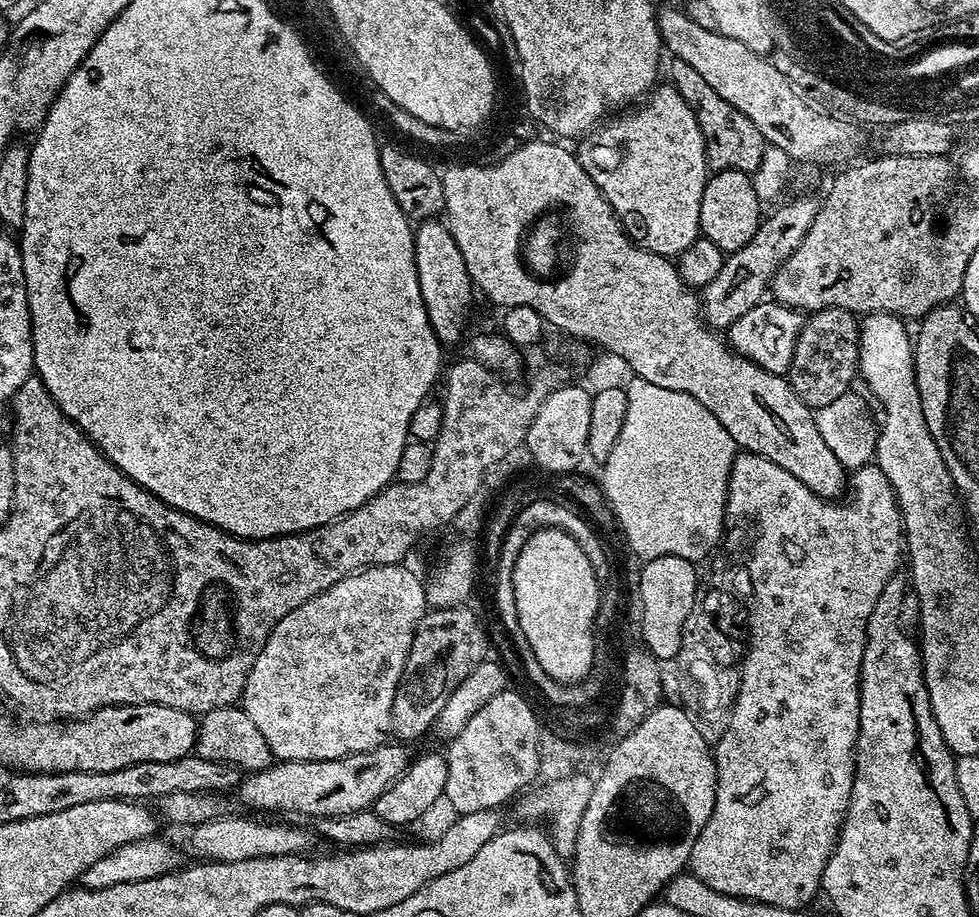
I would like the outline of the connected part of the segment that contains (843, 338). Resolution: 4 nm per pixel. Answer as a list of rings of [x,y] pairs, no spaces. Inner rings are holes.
[[[823,308],[805,319],[786,379],[808,408],[815,410],[828,406],[851,389],[849,383],[855,381],[859,371],[859,338],[859,321],[855,313],[845,308]]]

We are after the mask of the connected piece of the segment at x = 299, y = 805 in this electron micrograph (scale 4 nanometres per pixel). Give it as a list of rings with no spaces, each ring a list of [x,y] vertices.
[[[385,742],[377,746],[374,750],[370,750],[369,752],[359,752],[358,754],[350,754],[349,756],[344,756],[340,760],[281,760],[279,762],[273,762],[268,768],[263,768],[261,772],[253,772],[245,775],[243,779],[241,779],[238,785],[240,800],[246,807],[253,808],[253,810],[248,809],[253,813],[264,814],[260,812],[285,812],[286,815],[292,816],[288,818],[298,818],[294,816],[309,816],[309,818],[315,818],[318,816],[345,816],[346,814],[354,814],[363,808],[371,809],[381,794],[386,791],[386,789],[393,784],[396,779],[405,772],[405,770],[408,769],[410,755],[408,756],[408,752],[404,748],[407,747],[400,742]]]

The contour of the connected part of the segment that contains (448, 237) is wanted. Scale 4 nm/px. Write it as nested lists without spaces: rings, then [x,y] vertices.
[[[436,218],[421,221],[413,236],[419,289],[422,290],[422,300],[427,308],[428,321],[441,345],[454,344],[464,332],[472,296],[474,297],[474,285],[469,278],[461,251],[443,221]]]

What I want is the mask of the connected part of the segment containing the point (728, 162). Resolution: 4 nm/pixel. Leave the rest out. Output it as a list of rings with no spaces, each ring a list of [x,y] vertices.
[[[678,59],[671,61],[668,72],[672,87],[682,94],[686,106],[694,110],[694,118],[698,118],[698,130],[702,130],[704,149],[706,150],[706,162],[712,172],[722,170],[738,170],[749,174],[759,170],[762,156],[766,147],[762,134],[742,110],[734,110],[726,98],[722,98],[709,86],[709,84],[691,68],[687,62]]]

